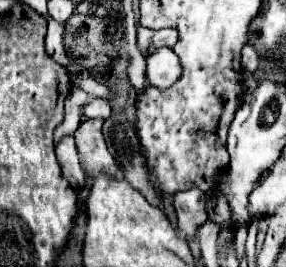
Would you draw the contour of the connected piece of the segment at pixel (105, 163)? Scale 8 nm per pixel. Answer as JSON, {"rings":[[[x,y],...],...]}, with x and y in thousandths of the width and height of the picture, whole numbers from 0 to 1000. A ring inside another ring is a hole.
{"rings":[[[301,446],[266,483],[259,513],[266,513],[266,551],[308,670],[329,670],[336,648],[357,648],[357,640],[378,655],[406,655],[420,640],[371,551],[350,446]]]}

